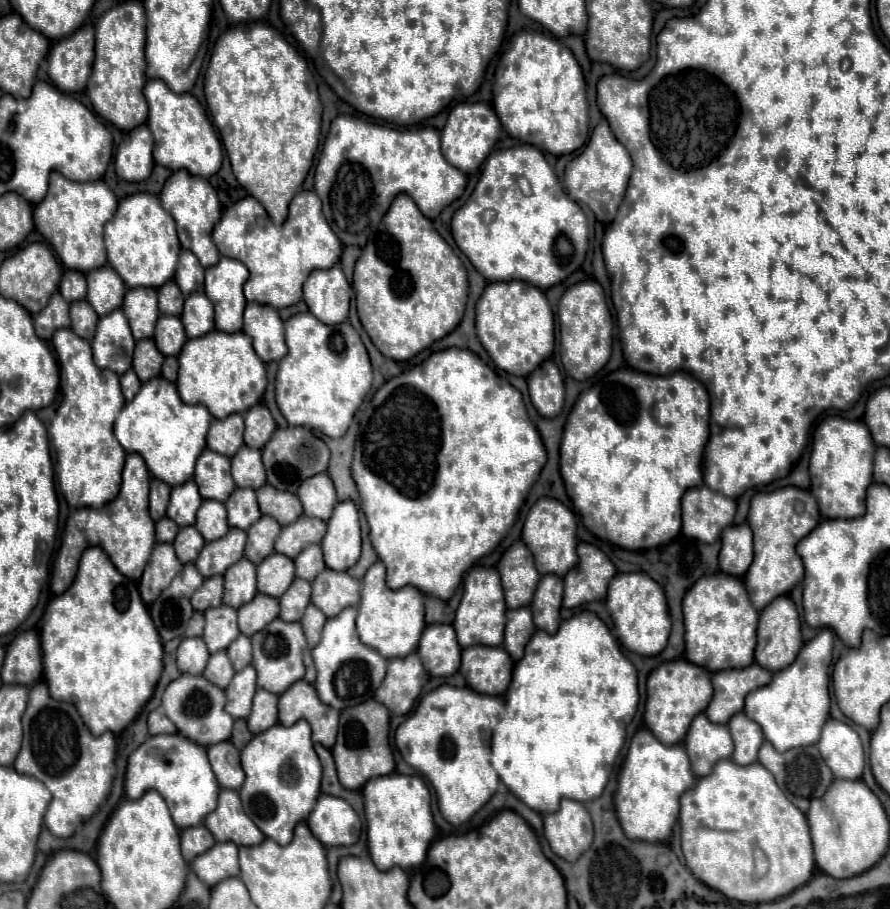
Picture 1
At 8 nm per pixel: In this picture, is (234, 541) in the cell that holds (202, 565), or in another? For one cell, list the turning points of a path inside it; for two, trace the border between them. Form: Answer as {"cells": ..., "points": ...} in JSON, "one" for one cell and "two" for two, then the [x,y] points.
{"cells":"one","points":[[207,555]]}

